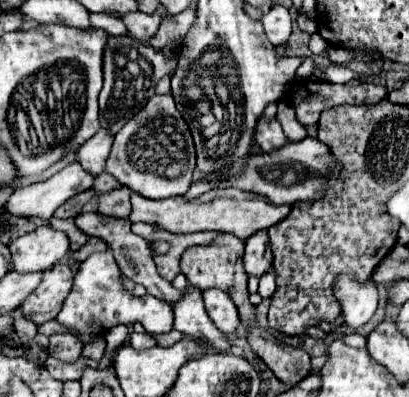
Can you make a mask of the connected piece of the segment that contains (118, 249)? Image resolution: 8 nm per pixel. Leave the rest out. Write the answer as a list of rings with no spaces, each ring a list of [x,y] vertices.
[[[89,212],[89,214],[79,214],[79,216],[75,218],[75,224],[77,224],[77,228],[79,228],[81,232],[85,232],[87,236],[105,240],[105,244],[107,244],[109,250],[113,252],[113,256],[115,256],[115,260],[117,260],[121,272],[123,272],[127,278],[131,278],[135,284],[143,284],[143,286],[147,288],[147,294],[151,294],[151,296],[155,296],[155,298],[159,298],[159,300],[163,300],[163,302],[169,302],[169,304],[173,304],[173,300],[181,300],[181,290],[173,288],[171,282],[163,280],[163,278],[157,274],[153,256],[149,254],[149,252],[151,252],[151,250],[149,250],[149,244],[147,244],[141,236],[137,236],[137,234],[131,232],[131,222],[129,222],[127,218],[109,218],[109,216],[105,218],[105,216],[99,214],[99,212]]]

